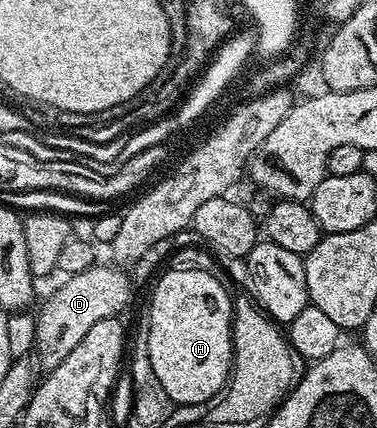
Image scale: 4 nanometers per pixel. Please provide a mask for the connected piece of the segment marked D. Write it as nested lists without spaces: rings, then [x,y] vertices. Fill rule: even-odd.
[[[95,264],[88,270],[78,272],[77,274],[67,275],[65,281],[41,304],[40,310],[35,311],[36,315],[36,342],[34,345],[35,353],[40,353],[38,362],[45,371],[52,370],[70,352],[74,352],[74,347],[82,341],[82,336],[98,324],[98,320],[115,318],[123,315],[123,310],[127,308],[128,301],[132,298],[134,287],[130,281],[129,275],[124,274],[123,269],[114,268],[111,270],[108,266]]]

